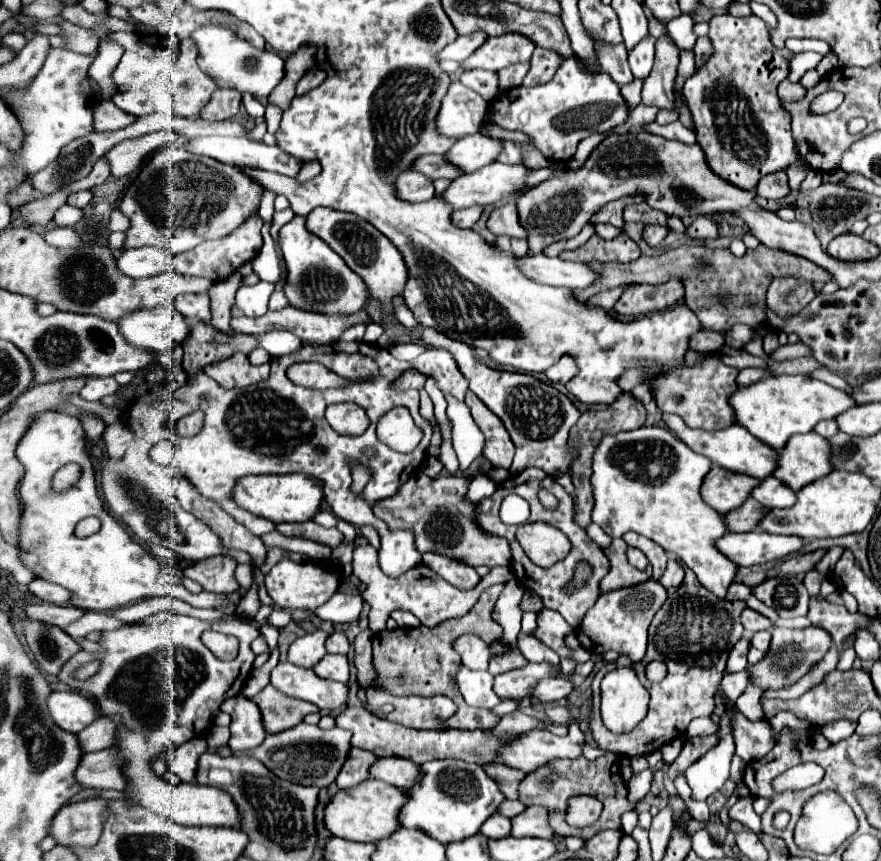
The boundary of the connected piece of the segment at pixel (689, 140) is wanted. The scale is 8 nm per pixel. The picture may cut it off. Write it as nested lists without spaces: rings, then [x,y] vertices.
[[[679,121],[669,123],[669,125],[647,125],[645,129],[647,129],[649,133],[661,135],[661,137],[665,137],[665,139],[675,139],[675,141],[681,141],[681,143],[685,143],[685,145],[695,145],[695,143],[697,143],[695,133],[693,133],[689,127],[681,125]]]

